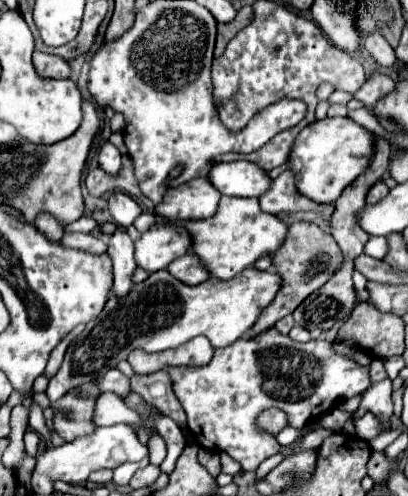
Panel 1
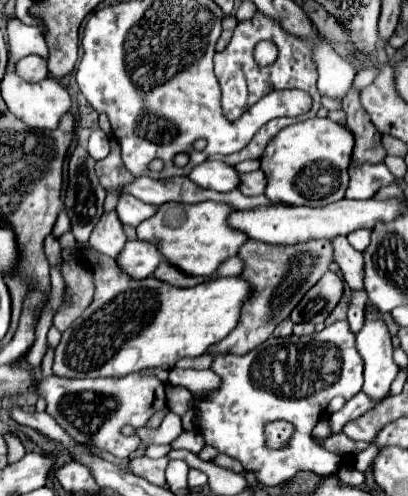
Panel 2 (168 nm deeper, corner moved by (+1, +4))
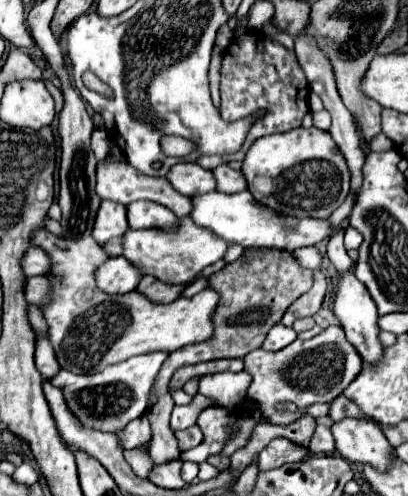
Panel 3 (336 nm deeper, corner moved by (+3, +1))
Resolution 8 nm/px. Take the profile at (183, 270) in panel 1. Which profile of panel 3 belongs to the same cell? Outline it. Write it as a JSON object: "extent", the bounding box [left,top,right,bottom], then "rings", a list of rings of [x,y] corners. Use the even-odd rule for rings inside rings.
{"extent":[136,277,184,303],"rings":[[[142,277],[136,291],[146,295],[152,303],[172,303],[180,293],[184,285],[166,285],[160,283],[156,277]]]}

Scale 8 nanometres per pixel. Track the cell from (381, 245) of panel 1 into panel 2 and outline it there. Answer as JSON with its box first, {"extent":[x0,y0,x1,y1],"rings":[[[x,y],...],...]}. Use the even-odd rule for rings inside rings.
{"extent":[348,230,370,252],"rings":[[[358,230],[358,232],[348,234],[348,242],[350,242],[358,252],[364,252],[364,250],[370,246],[370,230]]]}

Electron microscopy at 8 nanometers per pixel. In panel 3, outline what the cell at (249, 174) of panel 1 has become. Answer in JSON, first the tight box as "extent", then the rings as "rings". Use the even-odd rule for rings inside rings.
{"extent":[166,163,216,197],"rings":[[[178,163],[168,171],[166,179],[178,193],[186,197],[208,193],[216,187],[212,171],[200,167],[198,163]]]}

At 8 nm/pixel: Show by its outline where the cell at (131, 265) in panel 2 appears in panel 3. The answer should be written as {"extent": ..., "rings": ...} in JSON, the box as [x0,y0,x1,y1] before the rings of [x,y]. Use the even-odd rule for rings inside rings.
{"extent":[94,257,142,295],"rings":[[[114,257],[98,267],[94,279],[100,291],[108,295],[124,295],[136,289],[136,285],[142,279],[142,273],[124,257]]]}

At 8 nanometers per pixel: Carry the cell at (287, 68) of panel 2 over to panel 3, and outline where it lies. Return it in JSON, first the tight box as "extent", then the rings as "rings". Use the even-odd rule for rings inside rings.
{"extent":[198,33,310,169],"rings":[[[246,33],[228,47],[228,53],[224,55],[224,61],[222,61],[220,113],[222,113],[222,119],[228,123],[238,121],[238,119],[246,119],[254,111],[266,111],[266,113],[252,123],[240,151],[236,151],[232,155],[204,155],[204,157],[200,157],[198,165],[202,165],[204,169],[212,169],[212,167],[228,163],[228,161],[242,161],[246,151],[250,149],[250,145],[256,139],[274,133],[286,133],[286,131],[300,127],[302,117],[310,111],[308,109],[310,87],[308,87],[308,81],[304,77],[304,71],[296,59],[296,55],[292,51],[284,49],[282,45],[272,43],[272,41],[266,41],[264,53],[260,53],[256,47],[260,41],[262,41],[260,35]]]}

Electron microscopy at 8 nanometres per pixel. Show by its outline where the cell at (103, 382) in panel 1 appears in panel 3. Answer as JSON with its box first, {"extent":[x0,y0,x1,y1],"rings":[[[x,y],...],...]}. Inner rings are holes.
{"extent":[50,351,168,433],"rings":[[[162,351],[132,357],[124,363],[106,367],[102,373],[96,373],[96,375],[74,375],[70,371],[60,371],[50,381],[52,381],[52,385],[56,385],[64,391],[68,407],[86,427],[116,433],[118,429],[122,429],[124,425],[128,425],[132,419],[140,417],[148,409],[150,387],[158,375],[162,363],[166,361],[166,357],[168,357],[168,353],[162,353]]]}

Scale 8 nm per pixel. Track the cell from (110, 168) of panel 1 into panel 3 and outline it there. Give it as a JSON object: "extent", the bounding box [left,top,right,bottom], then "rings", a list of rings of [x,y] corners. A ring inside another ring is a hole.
{"extent":[92,129,110,161],"rings":[[[94,129],[94,133],[92,133],[92,151],[96,153],[96,159],[98,159],[98,161],[106,159],[106,155],[108,155],[108,151],[110,151],[108,141],[110,141],[110,139],[108,139],[108,135],[106,135],[104,129]]]}

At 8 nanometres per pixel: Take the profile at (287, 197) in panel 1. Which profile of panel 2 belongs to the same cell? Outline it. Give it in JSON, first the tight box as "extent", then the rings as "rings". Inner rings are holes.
{"extent":[240,170,266,196],"rings":[[[262,170],[240,174],[240,192],[244,196],[264,194],[264,188],[266,188],[266,174]]]}

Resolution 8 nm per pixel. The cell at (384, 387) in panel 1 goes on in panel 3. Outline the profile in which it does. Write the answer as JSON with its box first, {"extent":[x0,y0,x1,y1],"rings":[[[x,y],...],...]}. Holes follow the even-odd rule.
{"extent":[334,265,382,363],"rings":[[[354,265],[340,273],[340,279],[338,279],[338,287],[336,287],[336,297],[334,297],[334,315],[336,319],[340,321],[342,329],[346,331],[346,337],[348,341],[356,347],[356,351],[360,353],[360,357],[368,363],[378,363],[382,359],[382,343],[378,339],[378,309],[372,301],[372,297],[368,295],[368,289],[364,287],[364,283],[360,283],[354,275]]]}

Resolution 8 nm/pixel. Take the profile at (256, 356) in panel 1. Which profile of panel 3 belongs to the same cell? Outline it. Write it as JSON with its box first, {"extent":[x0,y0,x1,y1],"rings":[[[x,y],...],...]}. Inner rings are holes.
{"extent":[222,325,362,457],"rings":[[[340,325],[326,327],[322,333],[318,333],[316,337],[312,337],[308,341],[296,339],[294,343],[290,343],[288,347],[284,347],[280,351],[254,349],[252,353],[248,353],[244,357],[244,371],[248,371],[252,375],[252,385],[248,389],[248,395],[252,397],[254,405],[246,407],[242,411],[240,421],[238,421],[240,431],[228,441],[222,455],[230,457],[236,449],[244,447],[252,427],[260,421],[286,425],[286,423],[292,423],[292,421],[300,419],[308,405],[312,405],[312,403],[330,403],[332,399],[336,399],[348,387],[348,383],[352,383],[352,379],[356,379],[360,369],[362,369],[360,355],[352,347],[352,343],[348,343],[348,339],[344,335],[344,329]],[[284,401],[290,401],[290,403],[298,405],[300,411],[296,411],[296,413],[288,413],[288,411],[278,413],[276,405],[284,403]]]}

